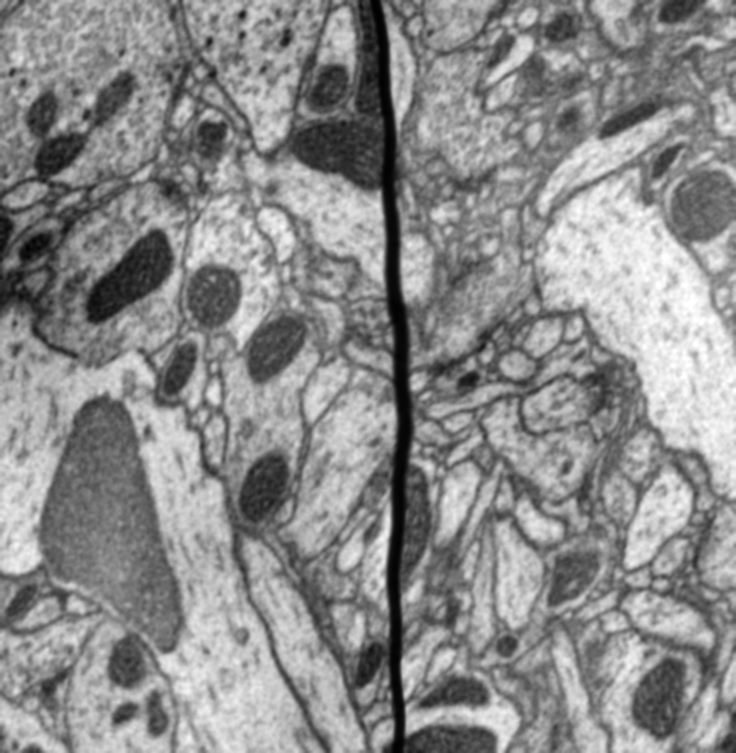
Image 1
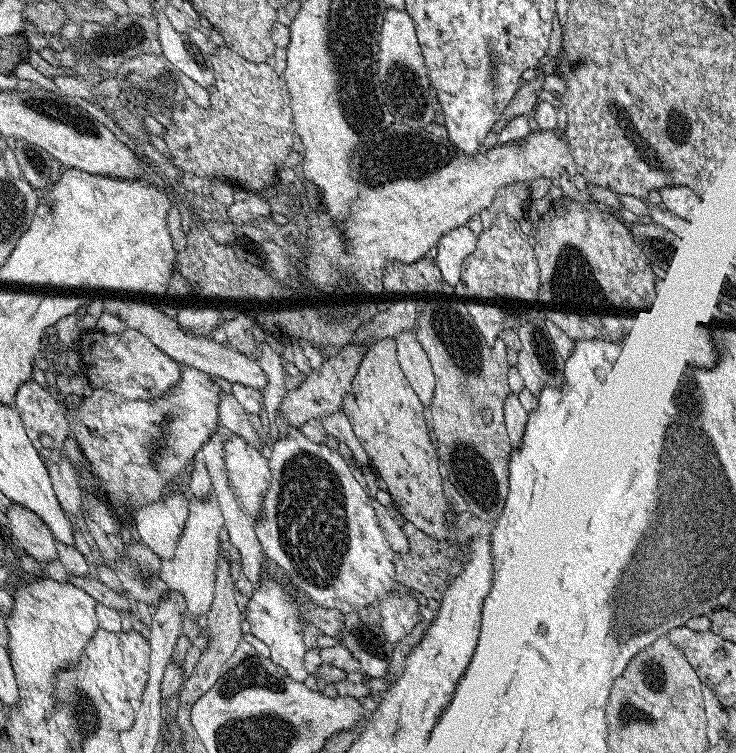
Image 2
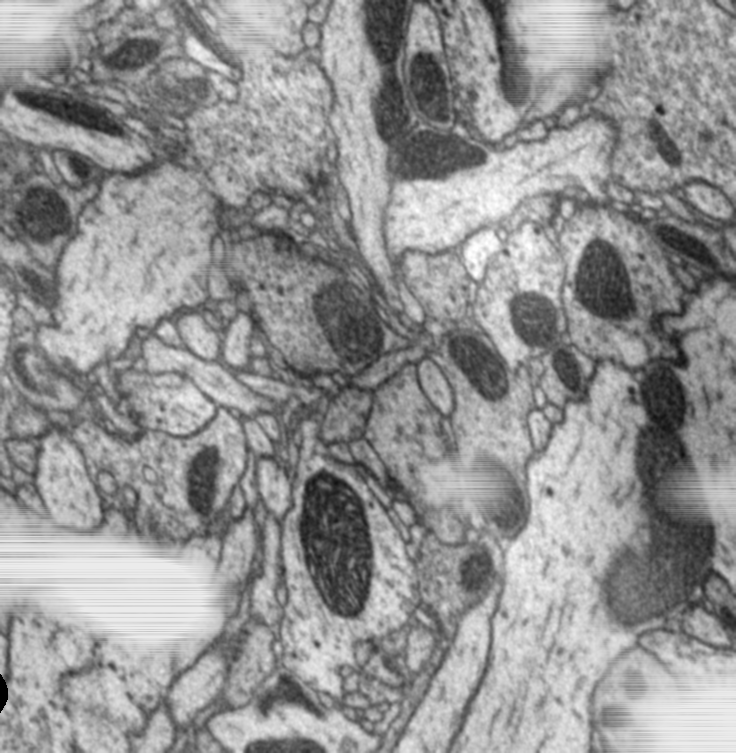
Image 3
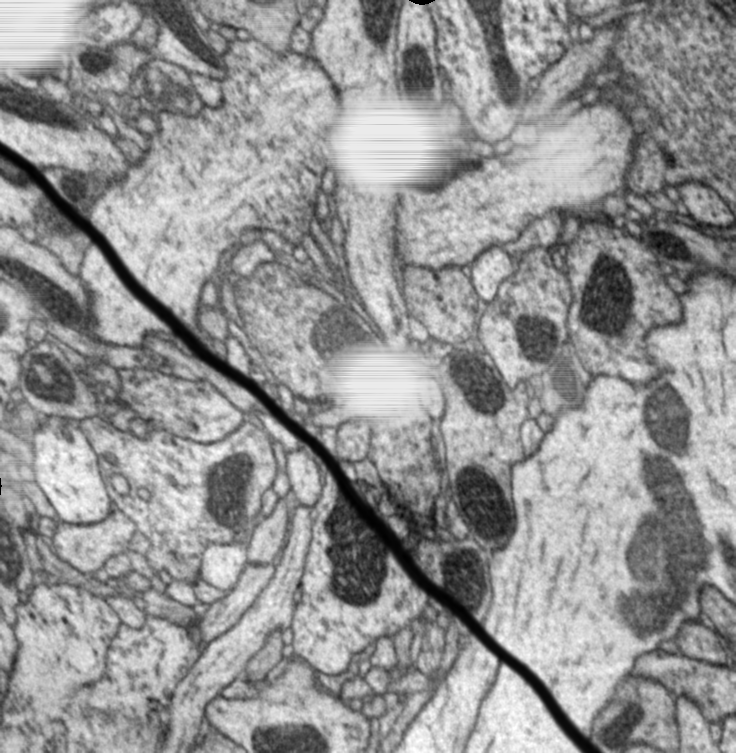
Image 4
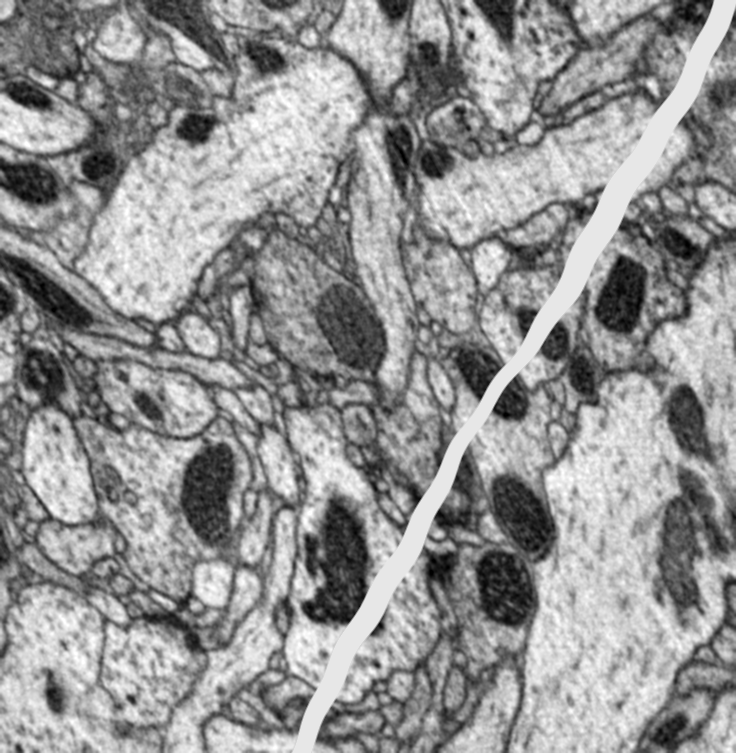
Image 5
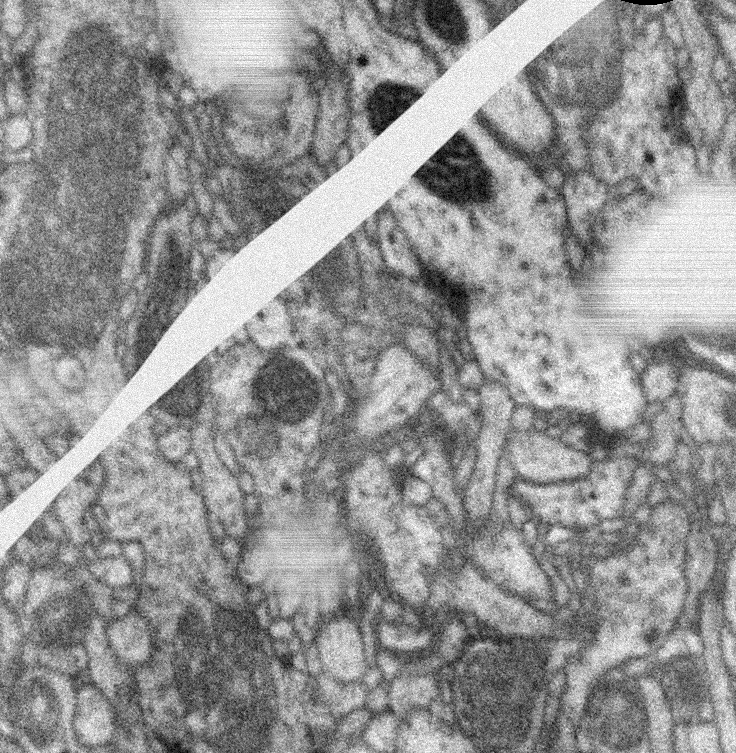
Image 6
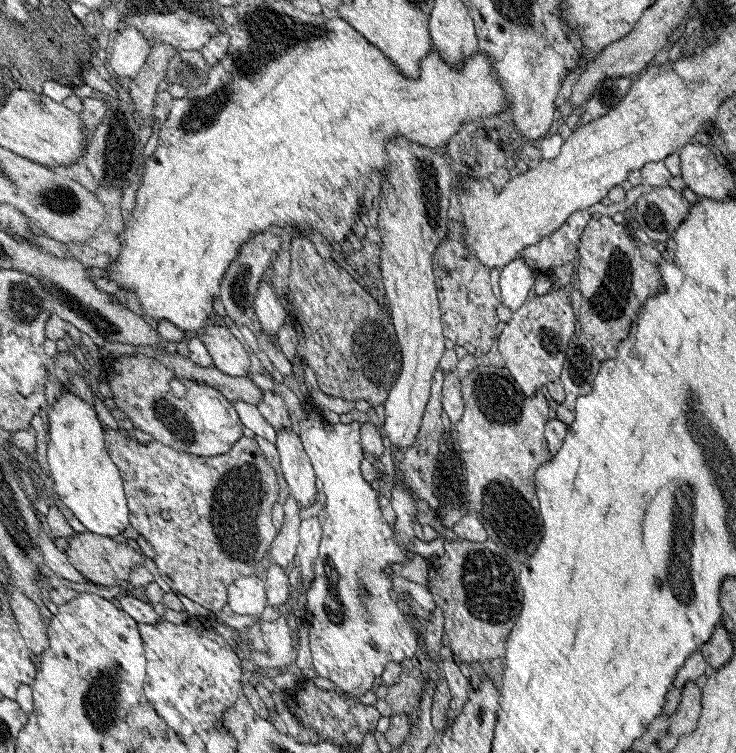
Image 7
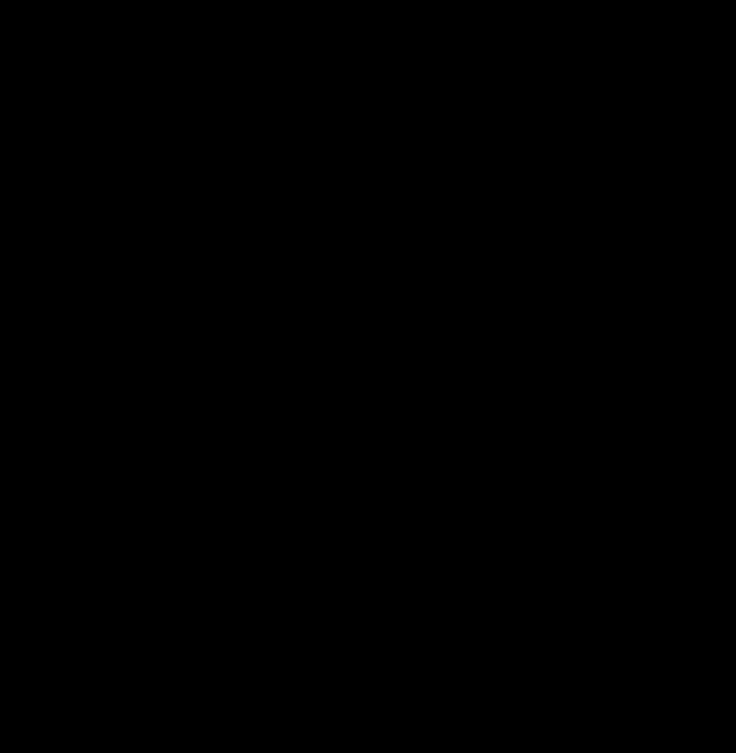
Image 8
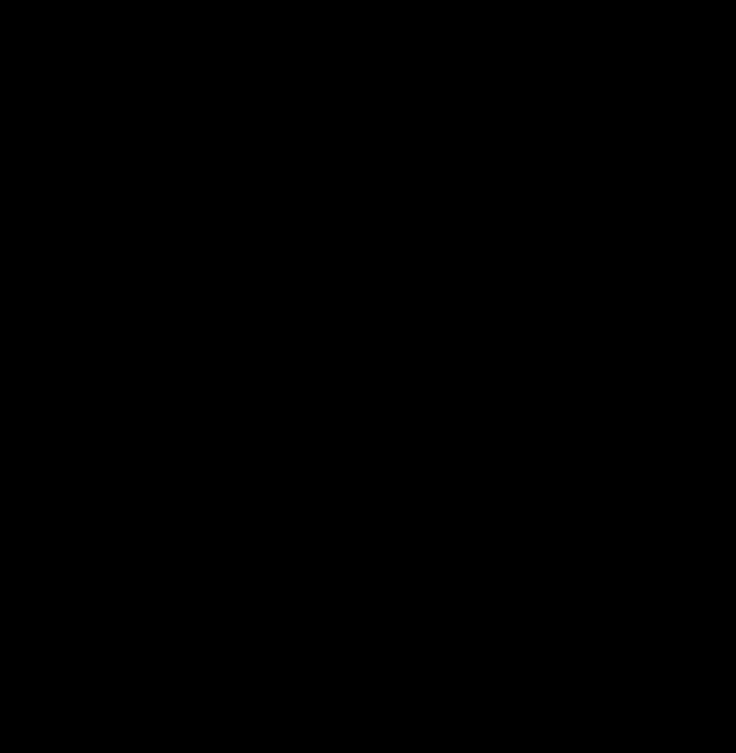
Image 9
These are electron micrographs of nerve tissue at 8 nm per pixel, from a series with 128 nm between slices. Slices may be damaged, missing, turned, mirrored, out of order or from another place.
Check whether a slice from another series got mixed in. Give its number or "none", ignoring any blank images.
6

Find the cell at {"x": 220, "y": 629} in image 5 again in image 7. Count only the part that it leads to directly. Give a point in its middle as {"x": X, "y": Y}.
{"x": 279, "y": 590}

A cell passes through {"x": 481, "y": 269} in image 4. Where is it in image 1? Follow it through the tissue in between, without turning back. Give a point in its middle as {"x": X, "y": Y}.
{"x": 273, "y": 222}

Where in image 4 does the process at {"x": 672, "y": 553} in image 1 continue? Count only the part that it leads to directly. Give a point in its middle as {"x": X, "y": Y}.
{"x": 88, "y": 548}

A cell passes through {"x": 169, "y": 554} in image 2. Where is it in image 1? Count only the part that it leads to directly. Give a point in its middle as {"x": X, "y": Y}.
{"x": 537, "y": 529}

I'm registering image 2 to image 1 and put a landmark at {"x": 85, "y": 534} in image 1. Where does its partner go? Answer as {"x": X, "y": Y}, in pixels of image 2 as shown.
{"x": 697, "y": 549}

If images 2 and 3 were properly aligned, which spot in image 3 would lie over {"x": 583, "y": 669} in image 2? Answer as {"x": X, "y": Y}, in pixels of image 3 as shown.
{"x": 555, "y": 669}

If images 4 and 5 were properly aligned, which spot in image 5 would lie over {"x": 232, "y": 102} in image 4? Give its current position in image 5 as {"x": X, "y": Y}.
{"x": 242, "y": 94}

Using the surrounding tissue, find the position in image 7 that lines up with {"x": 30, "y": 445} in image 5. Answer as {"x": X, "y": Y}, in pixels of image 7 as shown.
{"x": 50, "y": 454}

